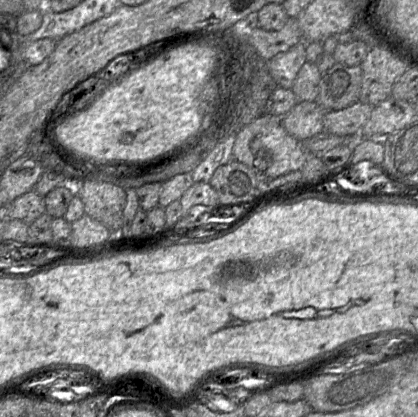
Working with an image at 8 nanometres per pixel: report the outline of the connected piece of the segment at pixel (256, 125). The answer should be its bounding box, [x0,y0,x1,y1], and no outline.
[233,113,309,178]

